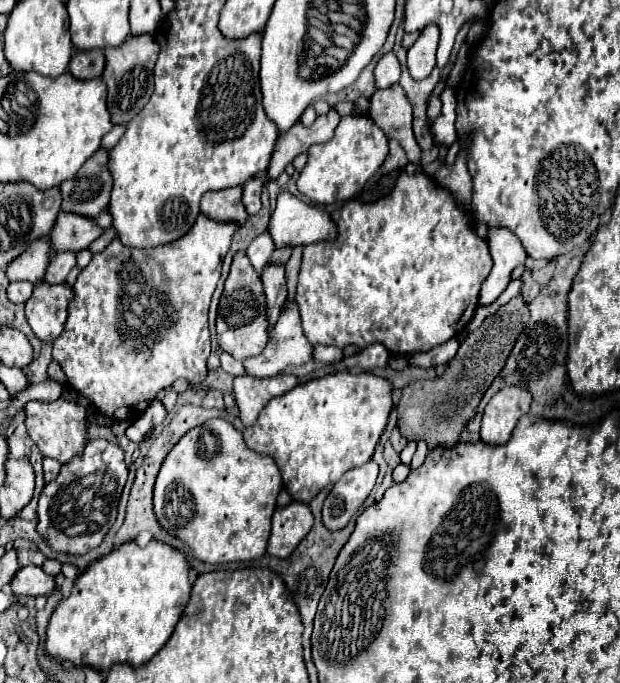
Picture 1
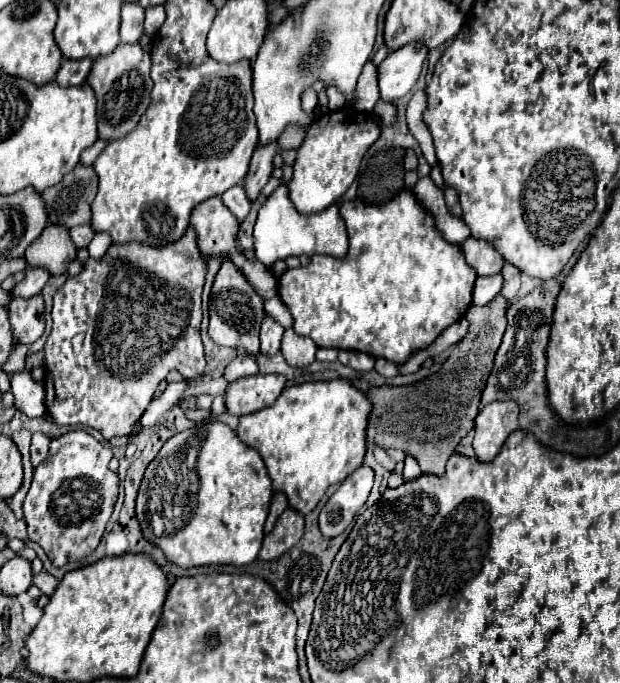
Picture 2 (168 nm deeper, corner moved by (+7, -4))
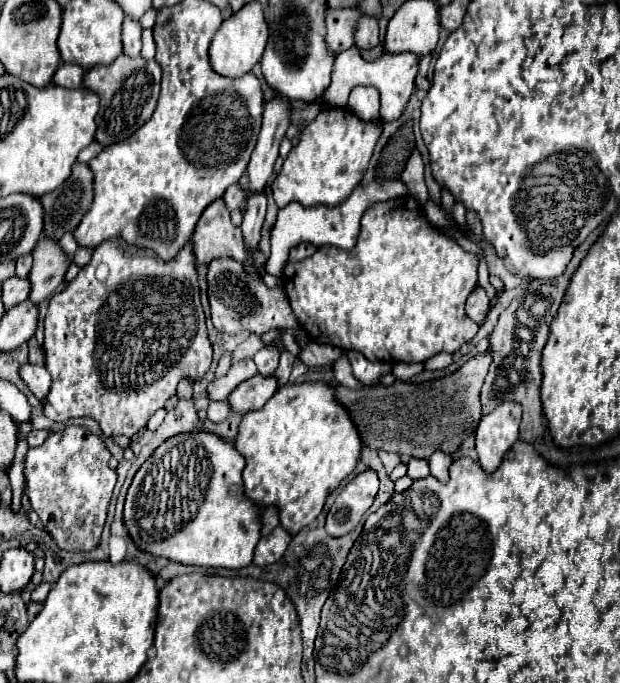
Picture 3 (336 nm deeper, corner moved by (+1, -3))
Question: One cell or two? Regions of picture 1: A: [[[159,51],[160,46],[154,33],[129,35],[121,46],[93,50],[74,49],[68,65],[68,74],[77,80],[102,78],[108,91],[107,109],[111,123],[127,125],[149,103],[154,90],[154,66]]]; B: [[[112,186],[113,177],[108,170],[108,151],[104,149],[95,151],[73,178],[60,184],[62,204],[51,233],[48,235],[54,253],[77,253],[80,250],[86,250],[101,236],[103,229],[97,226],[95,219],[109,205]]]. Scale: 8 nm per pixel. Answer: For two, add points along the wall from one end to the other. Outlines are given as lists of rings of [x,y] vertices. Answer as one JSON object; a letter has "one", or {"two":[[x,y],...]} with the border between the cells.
{"A":{"two":[[102,49],[104,68],[101,71],[100,77]]},"B":{"two":[[60,211],[77,213],[94,219]]}}

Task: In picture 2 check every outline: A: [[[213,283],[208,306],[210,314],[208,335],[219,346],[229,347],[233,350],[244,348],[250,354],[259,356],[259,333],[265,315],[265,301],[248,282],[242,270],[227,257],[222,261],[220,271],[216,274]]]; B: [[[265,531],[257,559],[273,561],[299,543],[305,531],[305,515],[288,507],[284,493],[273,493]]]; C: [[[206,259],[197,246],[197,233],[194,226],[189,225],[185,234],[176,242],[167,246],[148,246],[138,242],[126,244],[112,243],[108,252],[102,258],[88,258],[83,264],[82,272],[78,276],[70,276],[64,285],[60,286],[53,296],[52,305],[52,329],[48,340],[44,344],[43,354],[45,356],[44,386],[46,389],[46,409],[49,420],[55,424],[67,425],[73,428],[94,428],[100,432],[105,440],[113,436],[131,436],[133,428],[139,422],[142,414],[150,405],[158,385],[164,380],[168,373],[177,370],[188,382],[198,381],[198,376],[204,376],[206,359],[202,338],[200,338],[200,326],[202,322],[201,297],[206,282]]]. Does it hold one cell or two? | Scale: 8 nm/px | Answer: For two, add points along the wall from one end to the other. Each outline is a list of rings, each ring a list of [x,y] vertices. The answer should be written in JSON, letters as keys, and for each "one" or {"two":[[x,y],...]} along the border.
{"A":"one","B":{"two":[[288,508],[275,520],[272,528],[266,532]]},"C":"one"}

